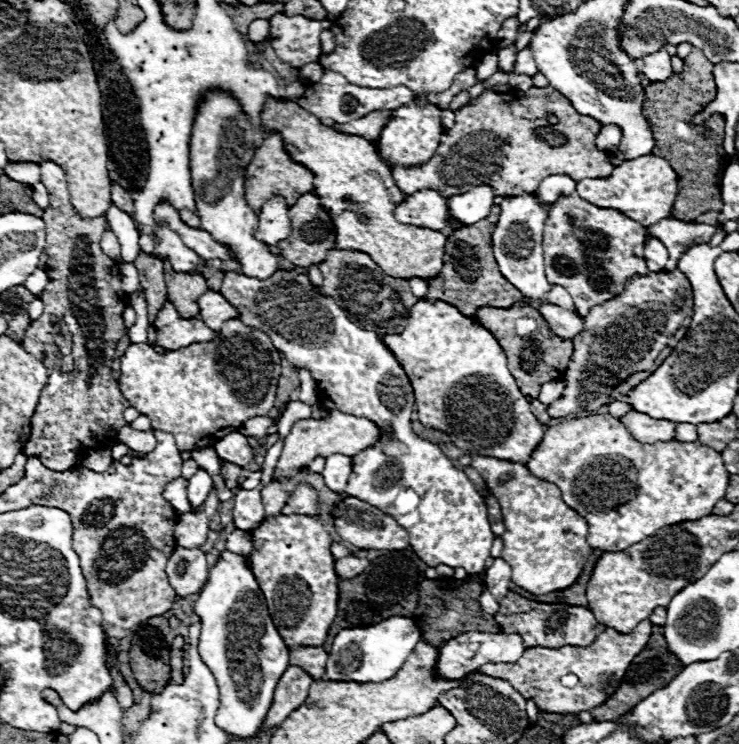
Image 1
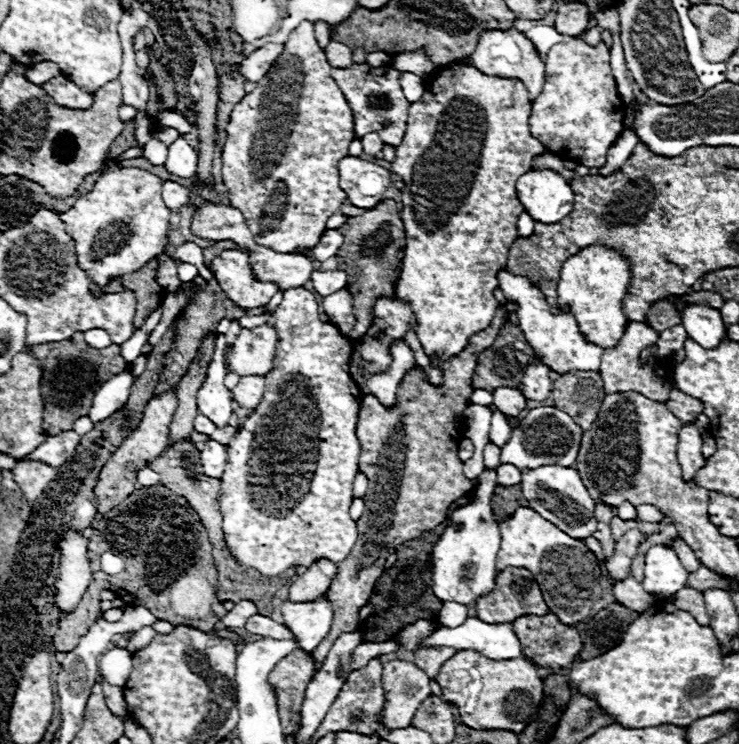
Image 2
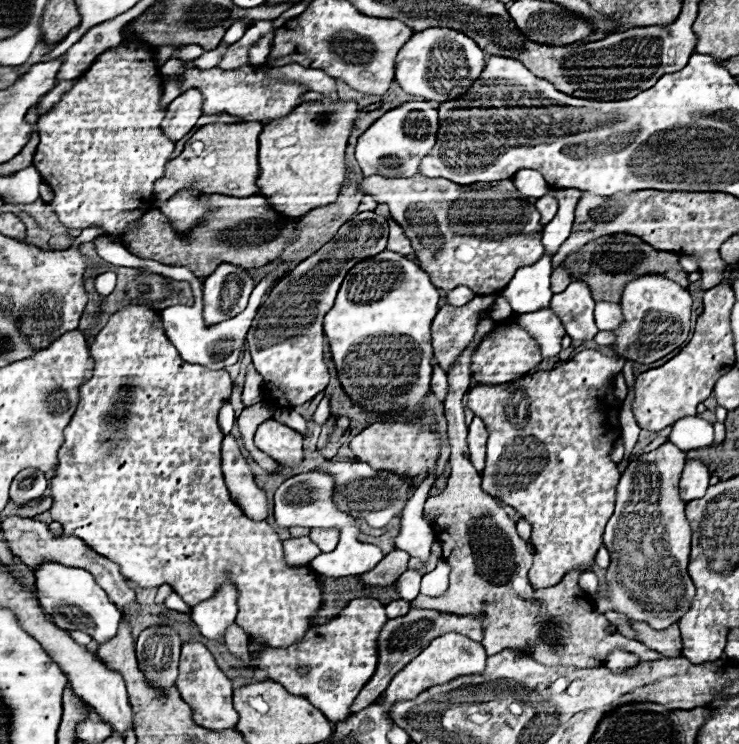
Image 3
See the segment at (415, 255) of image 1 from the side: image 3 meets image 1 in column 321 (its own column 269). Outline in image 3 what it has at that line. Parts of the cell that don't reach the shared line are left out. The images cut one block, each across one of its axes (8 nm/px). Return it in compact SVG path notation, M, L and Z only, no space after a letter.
M322 94L320 100L312 102L302 102L296 106L288 116L270 120L264 124L264 130L260 134L260 152L258 152L258 162L260 162L260 176L258 176L258 188L262 196L268 196L268 202L278 210L284 212L284 216L304 216L306 212L332 204L336 196L342 190L342 184L346 180L346 144L348 136L354 128L354 120L358 118L358 104L354 100L332 100L330 96Z

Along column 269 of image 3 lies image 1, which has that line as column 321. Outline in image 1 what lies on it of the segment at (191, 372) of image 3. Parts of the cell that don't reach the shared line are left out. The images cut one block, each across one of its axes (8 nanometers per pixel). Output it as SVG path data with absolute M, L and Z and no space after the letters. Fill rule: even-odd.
M278 514L262 520L258 528L250 532L254 550L246 556L246 564L254 570L254 578L266 598L270 616L280 628L280 636L286 646L323 646L328 630L337 615L338 574L334 570L334 558L330 554L328 530L310 516ZM306 594L312 594L306 606ZM282 622L296 622L294 628L286 628Z

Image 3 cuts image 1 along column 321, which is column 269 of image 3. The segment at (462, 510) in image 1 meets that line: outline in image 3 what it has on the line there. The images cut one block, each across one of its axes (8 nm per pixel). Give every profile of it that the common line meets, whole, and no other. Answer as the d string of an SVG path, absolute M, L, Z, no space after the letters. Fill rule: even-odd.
M362 212L348 220L318 252L302 260L290 274L280 278L270 290L268 298L258 308L258 314L248 330L246 342L256 370L264 376L264 388L272 388L268 400L276 408L292 408L312 400L320 394L330 380L324 364L324 334L322 322L334 306L336 292L344 276L360 260L376 256L386 250L388 220ZM338 240L338 242L336 242Z

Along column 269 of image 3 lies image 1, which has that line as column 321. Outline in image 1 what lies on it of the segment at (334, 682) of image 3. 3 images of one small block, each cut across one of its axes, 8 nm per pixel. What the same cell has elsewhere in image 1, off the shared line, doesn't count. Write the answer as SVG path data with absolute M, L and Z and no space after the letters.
M290 648L290 666L304 668L314 680L320 680L326 668L328 654L324 648Z

